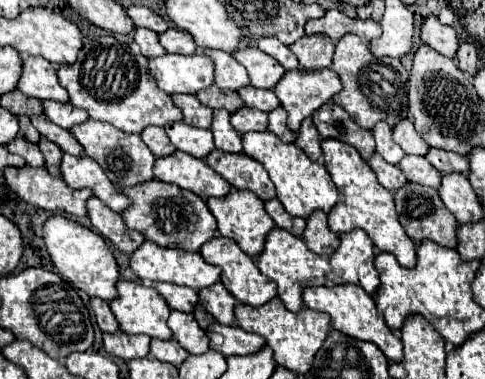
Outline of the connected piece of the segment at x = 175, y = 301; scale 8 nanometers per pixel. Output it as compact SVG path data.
M158 282L158 284L154 284L154 288L166 298L166 302L170 304L172 310L194 312L194 308L198 306L196 290L190 290L186 286L178 286L178 284L166 284L166 282Z

